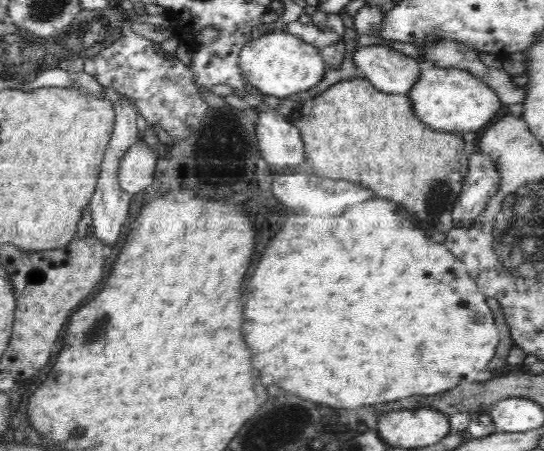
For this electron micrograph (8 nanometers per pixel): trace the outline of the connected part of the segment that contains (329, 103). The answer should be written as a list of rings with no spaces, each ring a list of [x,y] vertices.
[[[363,75],[342,79],[322,93],[307,101],[278,99],[272,95],[262,95],[260,99],[270,111],[282,113],[288,121],[298,125],[304,135],[307,149],[307,166],[310,173],[324,177],[352,179],[360,185],[368,185],[378,197],[388,197],[402,203],[407,211],[414,213],[424,227],[436,227],[438,231],[448,231],[453,227],[452,210],[463,181],[469,171],[469,154],[464,147],[462,135],[455,132],[434,130],[414,110],[414,102],[409,94],[384,93]]]

